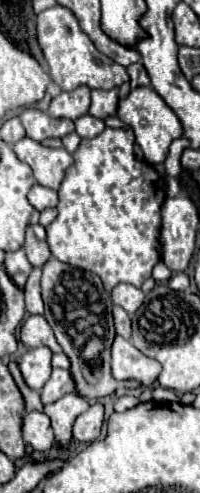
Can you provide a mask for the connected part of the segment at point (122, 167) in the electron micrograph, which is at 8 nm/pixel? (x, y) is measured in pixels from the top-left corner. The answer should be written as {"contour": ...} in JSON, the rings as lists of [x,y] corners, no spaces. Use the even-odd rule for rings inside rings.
{"contour":[[[106,128],[96,138],[84,138],[72,156],[74,162],[70,168],[66,168],[66,176],[58,188],[58,216],[52,224],[46,226],[46,240],[52,256],[56,260],[98,274],[108,294],[120,282],[128,282],[140,288],[142,282],[152,276],[152,268],[156,266],[156,262],[162,260],[160,208],[166,200],[164,176],[160,176],[152,164],[144,160],[140,162],[136,158],[132,128]]]}

